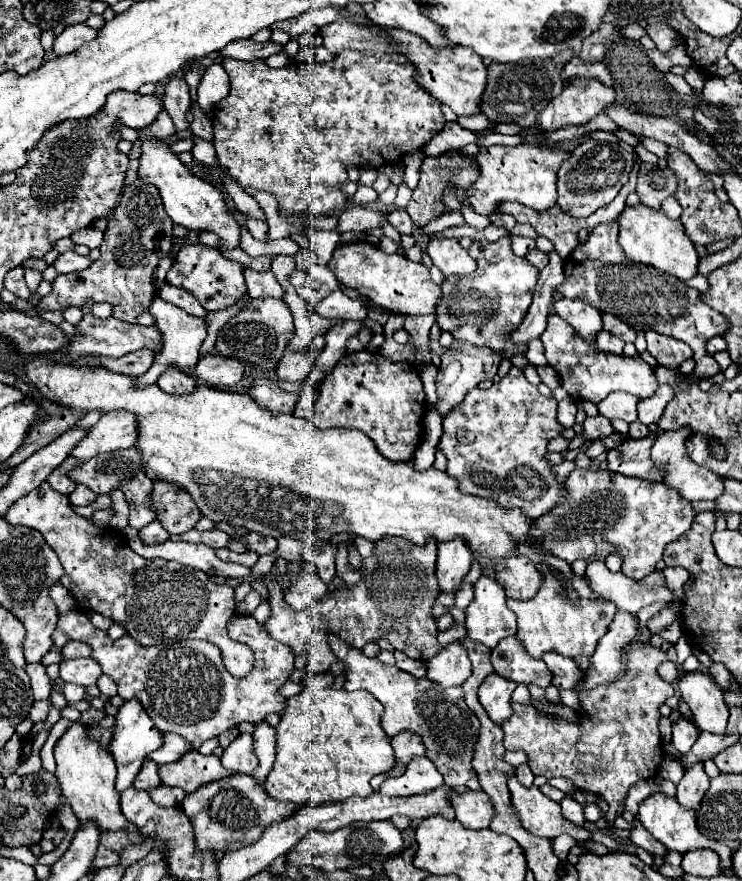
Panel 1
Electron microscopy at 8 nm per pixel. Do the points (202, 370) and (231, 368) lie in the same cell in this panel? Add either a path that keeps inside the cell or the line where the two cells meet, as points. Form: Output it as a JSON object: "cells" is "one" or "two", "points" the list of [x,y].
{"cells":"one","points":[[216,373]]}

